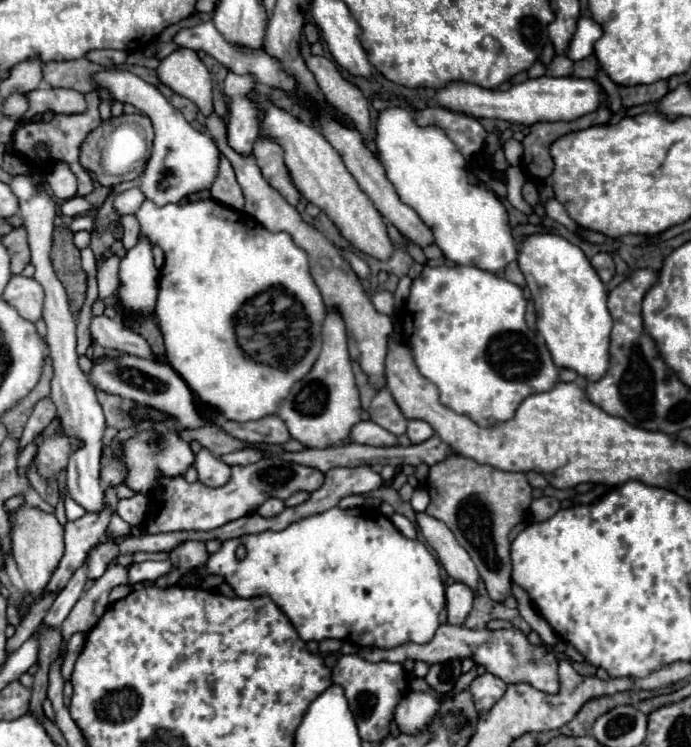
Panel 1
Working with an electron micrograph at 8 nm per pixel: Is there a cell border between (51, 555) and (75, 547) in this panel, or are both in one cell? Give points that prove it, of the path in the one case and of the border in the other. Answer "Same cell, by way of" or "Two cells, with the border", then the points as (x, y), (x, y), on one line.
Two cells, with the border (45, 595), (45, 589), (50, 583), (51, 575), (58, 568), (65, 552), (63, 525)

